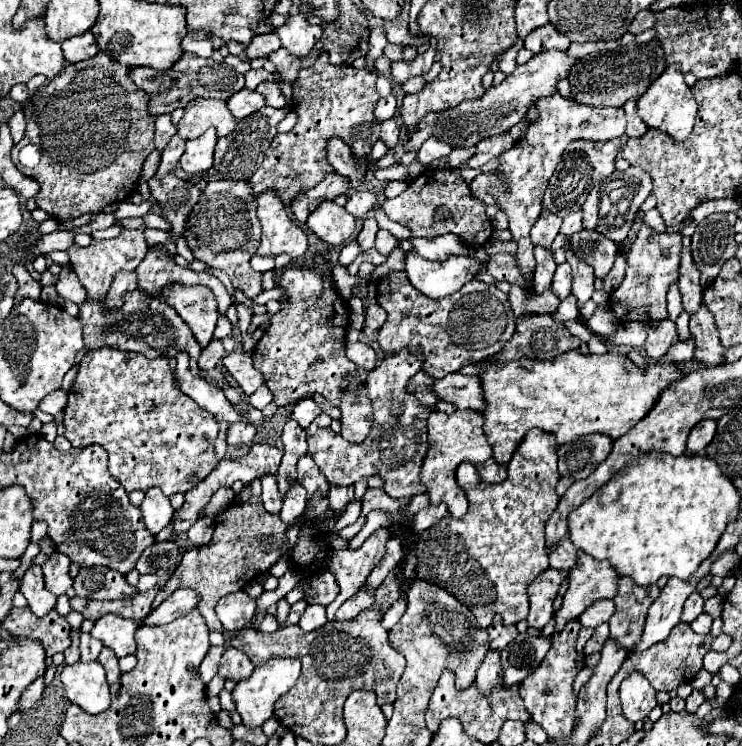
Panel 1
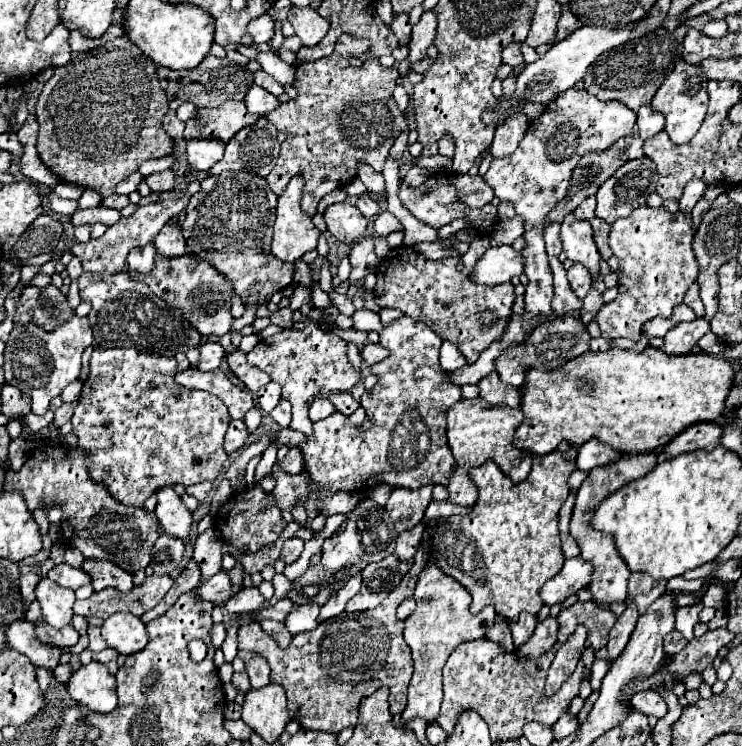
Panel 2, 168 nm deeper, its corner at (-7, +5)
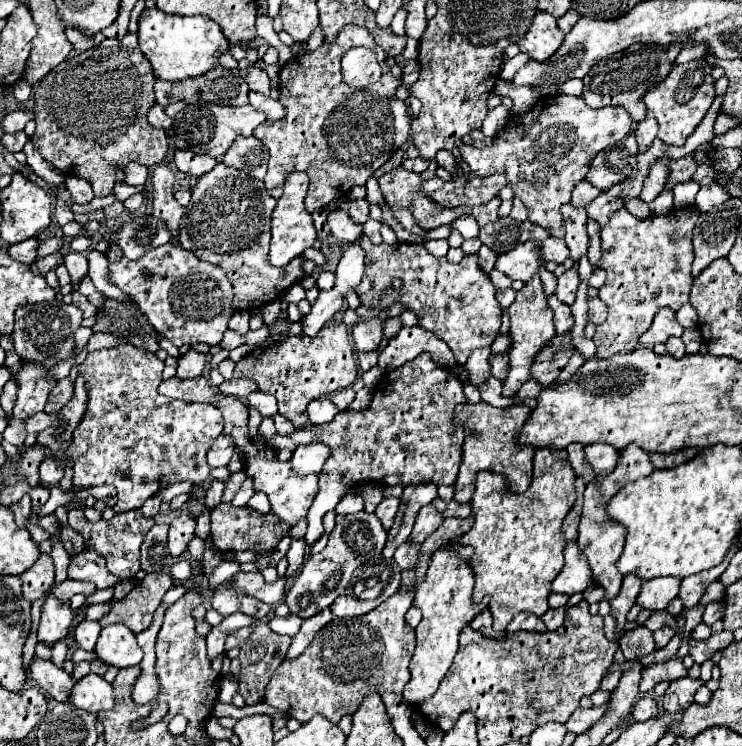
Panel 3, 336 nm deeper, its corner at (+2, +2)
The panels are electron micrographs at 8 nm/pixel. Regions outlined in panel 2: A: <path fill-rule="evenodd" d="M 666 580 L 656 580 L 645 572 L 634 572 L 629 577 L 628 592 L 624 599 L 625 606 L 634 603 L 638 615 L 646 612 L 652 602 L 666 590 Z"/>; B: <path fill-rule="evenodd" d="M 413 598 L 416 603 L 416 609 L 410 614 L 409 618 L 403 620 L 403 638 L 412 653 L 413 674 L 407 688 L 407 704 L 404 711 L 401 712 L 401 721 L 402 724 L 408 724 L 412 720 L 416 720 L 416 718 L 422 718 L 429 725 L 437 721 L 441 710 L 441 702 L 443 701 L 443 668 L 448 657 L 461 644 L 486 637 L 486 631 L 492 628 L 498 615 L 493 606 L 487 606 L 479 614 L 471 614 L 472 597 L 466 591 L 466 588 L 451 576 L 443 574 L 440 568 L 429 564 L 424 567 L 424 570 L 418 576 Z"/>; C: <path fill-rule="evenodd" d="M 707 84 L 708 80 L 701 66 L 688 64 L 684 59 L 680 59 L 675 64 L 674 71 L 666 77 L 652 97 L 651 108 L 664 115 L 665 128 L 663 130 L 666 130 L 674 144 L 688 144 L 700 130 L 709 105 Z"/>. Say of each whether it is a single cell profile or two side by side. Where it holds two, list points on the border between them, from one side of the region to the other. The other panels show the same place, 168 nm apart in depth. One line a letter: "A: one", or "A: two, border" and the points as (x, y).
A: one
B: one
C: one

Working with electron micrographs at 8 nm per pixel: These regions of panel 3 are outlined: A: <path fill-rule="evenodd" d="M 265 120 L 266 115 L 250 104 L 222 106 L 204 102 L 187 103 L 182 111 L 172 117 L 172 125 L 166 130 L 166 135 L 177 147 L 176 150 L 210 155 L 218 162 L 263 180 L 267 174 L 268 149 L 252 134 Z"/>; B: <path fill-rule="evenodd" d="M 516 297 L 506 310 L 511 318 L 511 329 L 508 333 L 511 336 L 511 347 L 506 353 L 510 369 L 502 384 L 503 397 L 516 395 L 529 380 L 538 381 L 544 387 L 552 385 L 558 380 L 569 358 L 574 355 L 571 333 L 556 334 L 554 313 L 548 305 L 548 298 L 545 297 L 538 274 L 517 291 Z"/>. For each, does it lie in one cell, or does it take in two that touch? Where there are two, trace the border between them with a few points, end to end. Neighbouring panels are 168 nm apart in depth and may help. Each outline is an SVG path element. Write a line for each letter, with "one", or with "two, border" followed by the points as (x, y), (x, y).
A: two, border (251, 136), (241, 135), (223, 155), (222, 161)
B: two, border (555, 333), (533, 360), (531, 366), (532, 379)

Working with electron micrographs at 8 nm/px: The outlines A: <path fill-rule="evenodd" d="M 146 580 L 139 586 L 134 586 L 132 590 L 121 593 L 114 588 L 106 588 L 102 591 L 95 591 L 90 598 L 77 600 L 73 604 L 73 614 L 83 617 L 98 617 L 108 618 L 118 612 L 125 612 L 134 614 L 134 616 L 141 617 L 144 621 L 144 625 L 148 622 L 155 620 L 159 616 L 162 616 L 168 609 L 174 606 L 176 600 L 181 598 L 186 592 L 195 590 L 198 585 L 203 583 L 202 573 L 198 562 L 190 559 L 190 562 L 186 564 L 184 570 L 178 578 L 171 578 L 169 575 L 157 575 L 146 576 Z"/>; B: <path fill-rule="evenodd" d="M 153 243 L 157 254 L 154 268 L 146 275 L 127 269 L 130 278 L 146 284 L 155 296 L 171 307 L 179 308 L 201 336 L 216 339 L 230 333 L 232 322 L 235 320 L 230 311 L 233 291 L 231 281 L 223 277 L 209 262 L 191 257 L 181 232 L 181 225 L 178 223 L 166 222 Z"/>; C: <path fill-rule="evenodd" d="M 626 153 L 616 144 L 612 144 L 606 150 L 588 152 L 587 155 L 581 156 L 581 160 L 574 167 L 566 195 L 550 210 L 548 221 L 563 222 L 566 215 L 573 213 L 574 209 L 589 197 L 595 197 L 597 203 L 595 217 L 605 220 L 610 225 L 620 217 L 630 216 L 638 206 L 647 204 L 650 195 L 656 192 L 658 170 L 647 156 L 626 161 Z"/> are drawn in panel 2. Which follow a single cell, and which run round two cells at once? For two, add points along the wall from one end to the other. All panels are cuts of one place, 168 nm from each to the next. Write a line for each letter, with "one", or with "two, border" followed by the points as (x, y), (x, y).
A: two, border (174, 580), (159, 601), (140, 616)
B: two, border (188, 252), (175, 258), (157, 255)
C: two, border (626, 161), (597, 190), (594, 194), (595, 196)

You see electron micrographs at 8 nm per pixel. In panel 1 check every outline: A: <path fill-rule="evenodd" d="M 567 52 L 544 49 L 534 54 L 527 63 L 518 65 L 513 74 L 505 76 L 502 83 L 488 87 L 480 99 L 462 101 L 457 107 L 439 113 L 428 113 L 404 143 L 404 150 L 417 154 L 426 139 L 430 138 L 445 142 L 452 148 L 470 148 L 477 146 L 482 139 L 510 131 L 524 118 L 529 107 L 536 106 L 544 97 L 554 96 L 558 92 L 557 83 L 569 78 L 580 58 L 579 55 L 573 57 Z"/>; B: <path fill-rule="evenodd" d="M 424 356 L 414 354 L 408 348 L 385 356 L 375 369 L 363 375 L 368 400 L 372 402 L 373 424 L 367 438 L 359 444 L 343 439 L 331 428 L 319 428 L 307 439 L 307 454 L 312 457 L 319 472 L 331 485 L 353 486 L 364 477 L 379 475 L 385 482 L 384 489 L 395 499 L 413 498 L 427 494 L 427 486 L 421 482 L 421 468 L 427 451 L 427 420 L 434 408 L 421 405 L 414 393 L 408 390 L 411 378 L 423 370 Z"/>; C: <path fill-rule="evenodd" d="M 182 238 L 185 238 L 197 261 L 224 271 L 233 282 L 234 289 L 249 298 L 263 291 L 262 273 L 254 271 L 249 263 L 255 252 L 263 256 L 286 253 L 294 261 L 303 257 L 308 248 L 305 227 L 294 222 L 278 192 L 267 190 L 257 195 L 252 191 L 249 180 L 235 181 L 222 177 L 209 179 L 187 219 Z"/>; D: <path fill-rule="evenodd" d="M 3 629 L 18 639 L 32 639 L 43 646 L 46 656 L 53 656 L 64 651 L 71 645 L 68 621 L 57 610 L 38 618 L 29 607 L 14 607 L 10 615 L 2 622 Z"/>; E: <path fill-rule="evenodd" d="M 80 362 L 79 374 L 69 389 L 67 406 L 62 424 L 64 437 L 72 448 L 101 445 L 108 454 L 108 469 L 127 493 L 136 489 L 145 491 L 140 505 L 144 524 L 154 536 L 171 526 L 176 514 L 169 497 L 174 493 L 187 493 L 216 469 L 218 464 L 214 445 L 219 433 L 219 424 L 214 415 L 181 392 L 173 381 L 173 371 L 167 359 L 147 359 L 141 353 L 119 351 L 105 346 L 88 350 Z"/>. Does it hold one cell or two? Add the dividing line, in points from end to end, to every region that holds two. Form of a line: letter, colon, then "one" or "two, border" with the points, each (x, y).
A: one
B: one
C: two, border (257, 195), (255, 197), (256, 217), (260, 223), (261, 235), (256, 251)
D: one
E: two, border (145, 492), (151, 487), (158, 487), (168, 497)

